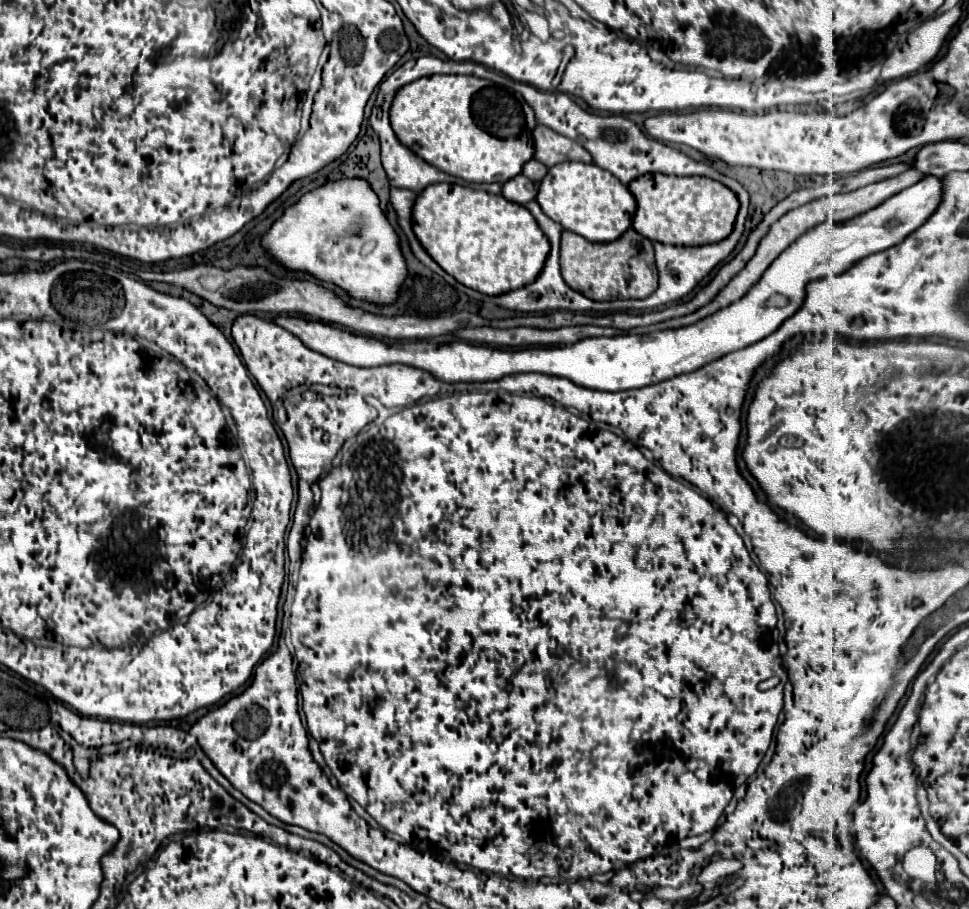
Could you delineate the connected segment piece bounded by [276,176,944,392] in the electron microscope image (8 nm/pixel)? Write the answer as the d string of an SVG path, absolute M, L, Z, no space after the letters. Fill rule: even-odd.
M924 176L918 184L906 188L904 192L888 198L884 204L880 204L880 206L876 206L876 208L872 208L872 210L868 210L868 212L864 212L864 214L860 214L852 220L846 220L846 222L840 222L840 224L832 224L832 222L818 224L816 228L812 228L812 232L806 232L804 236L800 236L800 240L796 240L796 244L790 244L782 252L782 256L776 258L776 264L772 264L772 268L768 268L768 272L764 272L764 280L760 280L760 284L756 284L756 288L752 288L752 292L748 292L748 296L744 296L744 300L740 300L740 304L732 304L732 308L724 308L724 312L716 312L716 316L708 316L708 320L702 320L700 324L690 324L688 328L662 330L662 332L652 332L652 334L646 334L646 336L628 334L628 336L614 336L614 338L588 338L588 340L580 340L572 346L556 346L556 348L500 350L500 348L488 348L488 346L474 346L474 344L468 344L464 340L450 340L450 342L422 340L422 342L406 342L406 344L386 344L386 342L376 340L376 338L352 334L352 332L336 328L332 324L306 322L306 320L300 320L300 318L286 318L286 316L276 318L276 324L286 328L288 332L294 332L294 336L298 336L308 348L312 348L314 352L320 352L320 354L324 354L332 360L352 364L352 366L360 366L360 368L376 368L376 366L386 366L386 364L406 364L406 366L430 372L436 380L448 382L448 384L454 384L454 382L490 382L490 380L500 380L500 378L512 376L512 374L538 372L538 374L548 374L548 376L562 376L562 378L568 378L570 382L574 382L578 386L604 390L604 392L644 388L644 386L674 378L678 374L698 370L700 366L704 366L712 360L718 360L720 356L726 356L726 352L742 350L742 348L756 344L758 340L770 336L786 318L790 318L800 308L800 304L804 302L804 296L806 296L804 288L806 288L808 282L824 278L824 276L840 274L846 268L850 268L856 260L862 260L868 254L896 246L900 240L904 240L904 236L908 236L920 224L924 224L924 220L928 220L928 216L932 216L942 202L944 184L940 180L942 178L936 178L936 176Z

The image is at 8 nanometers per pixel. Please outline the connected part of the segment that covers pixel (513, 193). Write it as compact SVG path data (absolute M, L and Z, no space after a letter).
M516 176L502 186L502 196L506 200L518 202L518 204L532 202L536 198L536 192L538 192L538 184L528 180L526 176Z

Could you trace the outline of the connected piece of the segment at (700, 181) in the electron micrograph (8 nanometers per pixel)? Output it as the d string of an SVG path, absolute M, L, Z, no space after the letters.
M644 174L630 182L628 188L638 202L632 226L642 236L662 244L700 246L720 242L730 236L740 208L736 194L712 178Z

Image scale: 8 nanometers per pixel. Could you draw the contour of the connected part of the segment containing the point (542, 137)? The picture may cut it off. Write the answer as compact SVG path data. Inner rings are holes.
M536 126L534 132L536 140L536 160L546 164L548 168L566 160L580 160L586 158L586 150L582 150L574 140L550 130L548 126Z

